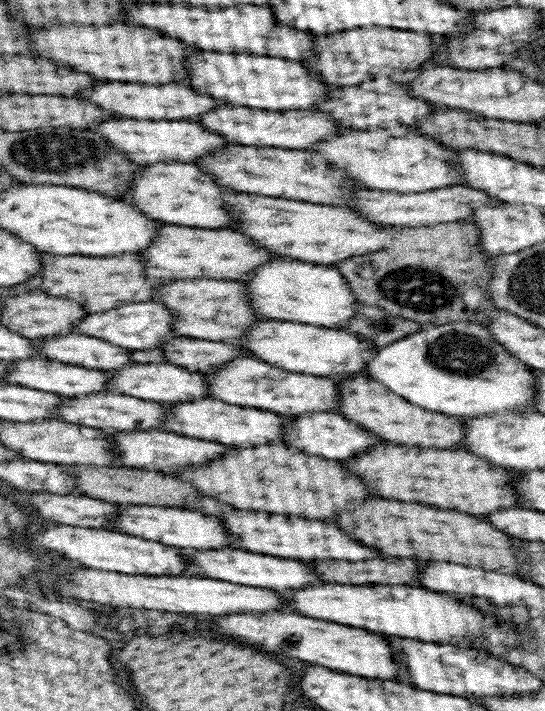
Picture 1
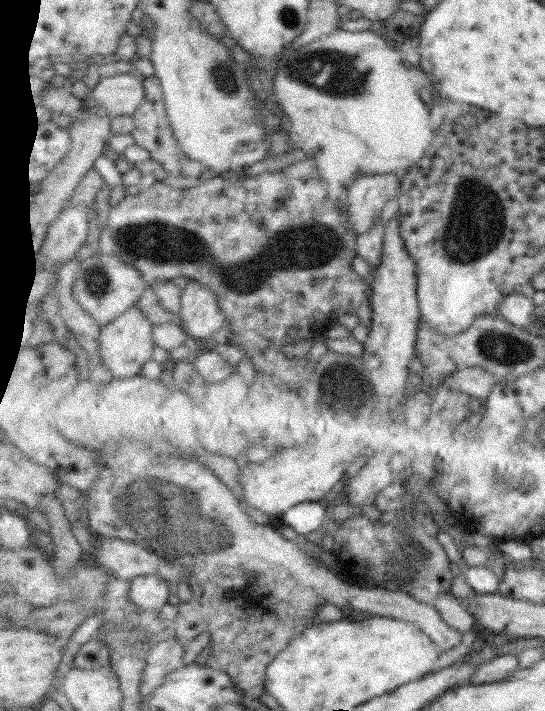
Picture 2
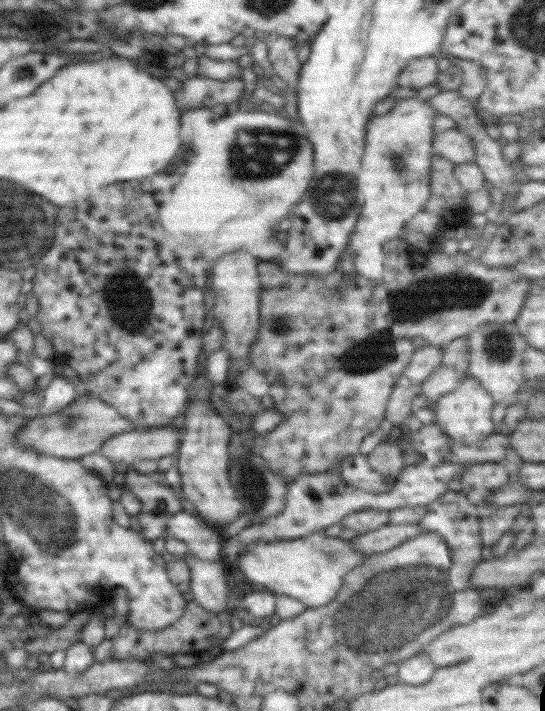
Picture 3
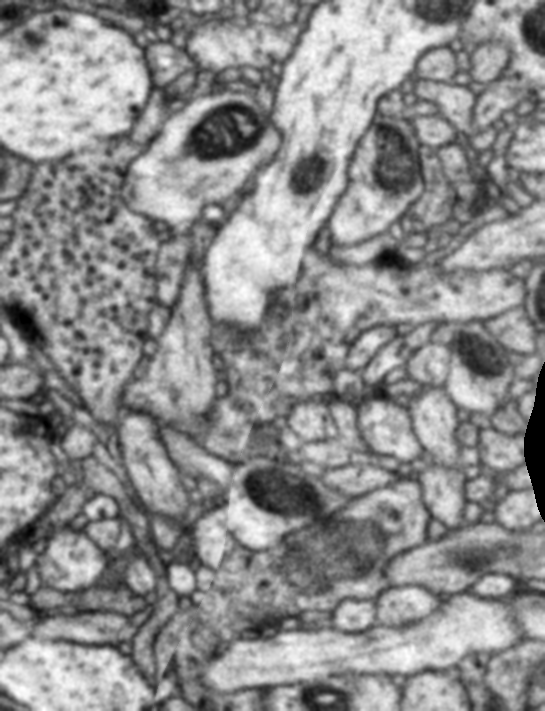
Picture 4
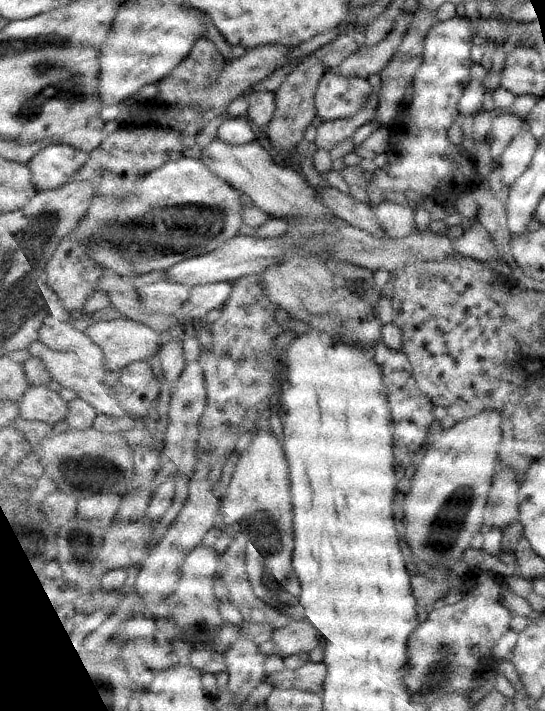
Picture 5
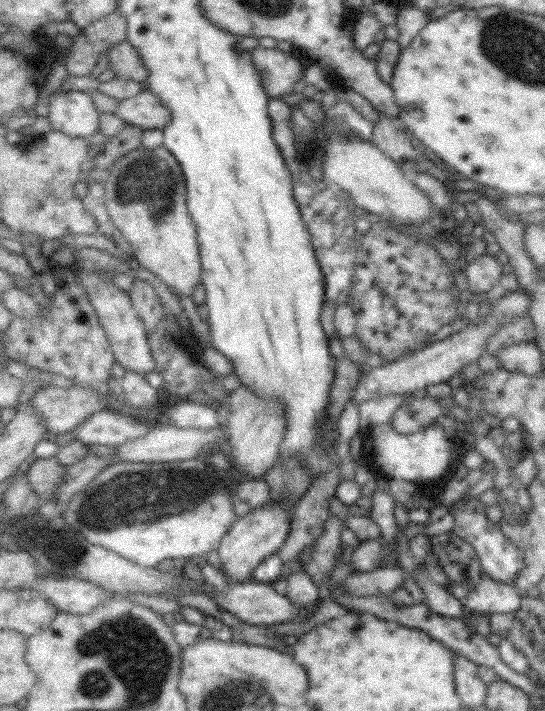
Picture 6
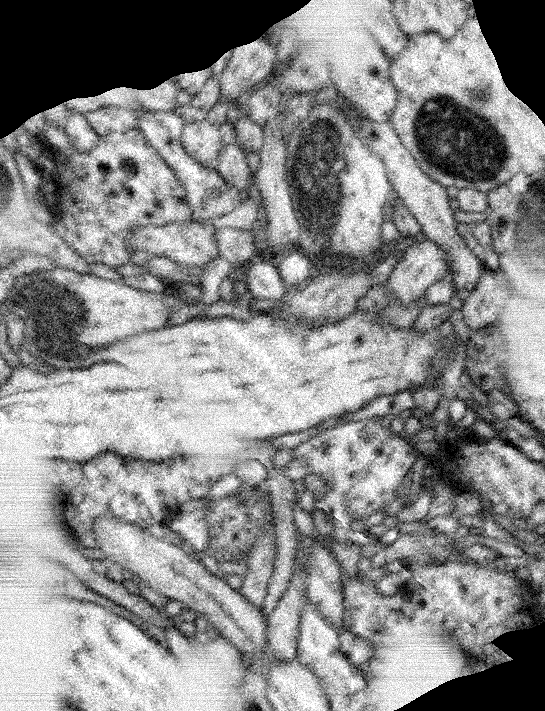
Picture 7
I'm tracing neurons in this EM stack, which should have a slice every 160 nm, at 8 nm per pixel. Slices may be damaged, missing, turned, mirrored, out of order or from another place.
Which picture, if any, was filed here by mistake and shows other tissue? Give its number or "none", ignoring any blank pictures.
1

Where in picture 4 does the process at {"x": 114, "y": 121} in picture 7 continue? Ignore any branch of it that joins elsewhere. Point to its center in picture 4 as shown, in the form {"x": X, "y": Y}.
{"x": 514, "y": 331}

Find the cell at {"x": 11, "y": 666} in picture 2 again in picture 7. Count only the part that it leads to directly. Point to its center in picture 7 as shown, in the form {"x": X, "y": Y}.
{"x": 423, "y": 7}

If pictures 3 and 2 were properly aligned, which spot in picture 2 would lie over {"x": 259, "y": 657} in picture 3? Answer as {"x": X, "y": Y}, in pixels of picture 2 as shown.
{"x": 299, "y": 576}

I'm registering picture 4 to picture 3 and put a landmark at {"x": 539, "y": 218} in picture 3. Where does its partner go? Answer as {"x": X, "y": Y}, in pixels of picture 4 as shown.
{"x": 523, "y": 219}

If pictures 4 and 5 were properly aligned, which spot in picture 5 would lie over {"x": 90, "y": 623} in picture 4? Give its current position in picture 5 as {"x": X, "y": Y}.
{"x": 292, "y": 55}

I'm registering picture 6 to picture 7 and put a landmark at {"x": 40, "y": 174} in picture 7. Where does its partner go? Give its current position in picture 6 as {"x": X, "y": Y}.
{"x": 23, "y": 241}

